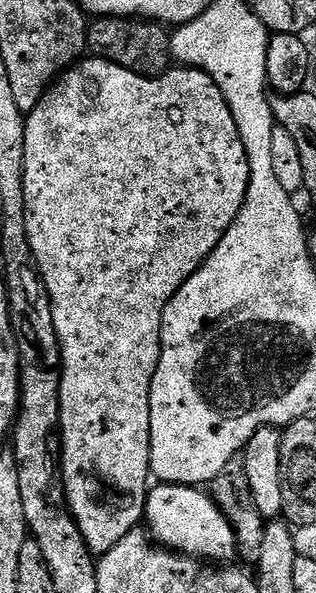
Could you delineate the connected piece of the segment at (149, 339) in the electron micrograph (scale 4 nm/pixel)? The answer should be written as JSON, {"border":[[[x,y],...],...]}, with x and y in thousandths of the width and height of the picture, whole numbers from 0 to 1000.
{"border":[[[278,94],[206,118],[184,137],[152,147],[139,167],[104,185],[85,187],[76,207],[76,376],[82,378],[89,410],[101,420],[104,444],[114,454],[127,457],[127,472],[139,479],[139,491],[152,494],[152,504],[165,514],[171,560],[184,567],[184,580],[190,582],[190,798],[203,809],[203,835],[215,845],[215,857],[228,863],[228,875],[241,879],[247,897],[294,936],[313,938],[348,931],[348,924],[361,924],[373,917],[373,911],[386,911],[399,902],[434,892],[456,874],[456,852],[468,848],[475,788],[481,782],[481,771],[475,769],[475,654],[481,653],[481,636],[500,621],[500,607],[506,605],[506,541],[519,531],[525,513],[563,492],[563,486],[576,486],[576,479],[589,479],[589,472],[655,438],[665,425],[677,425],[677,418],[690,418],[703,398],[715,398],[728,378],[741,378],[741,371],[778,337],[778,317],[788,310],[791,277],[778,263],[778,250],[753,229],[753,209],[741,209],[741,196],[728,189],[690,142],[677,142],[677,135],[665,135],[665,128],[652,128],[652,121],[636,118],[535,115],[494,130],[456,130],[449,125],[405,118],[399,113],[386,113],[335,98]]]}

